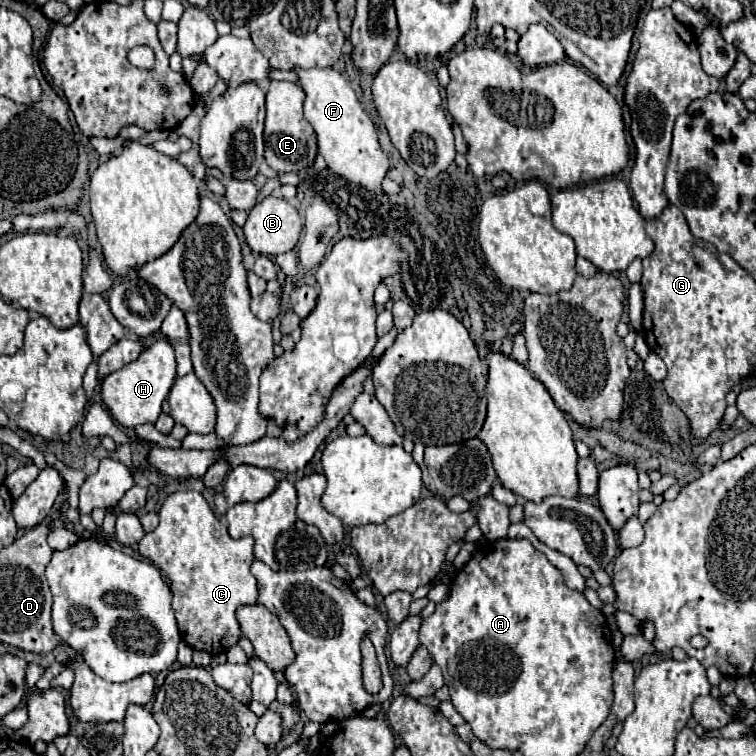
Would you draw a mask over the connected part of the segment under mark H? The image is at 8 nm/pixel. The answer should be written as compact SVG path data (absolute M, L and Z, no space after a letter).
M157 337L153 343L145 347L145 351L133 363L105 377L101 385L101 397L119 425L123 425L125 429L135 429L137 425L155 423L159 419L161 405L167 399L175 379L177 379L175 349L165 337Z

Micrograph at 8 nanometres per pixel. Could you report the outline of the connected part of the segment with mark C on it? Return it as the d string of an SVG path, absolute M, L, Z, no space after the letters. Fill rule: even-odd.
M177 491L169 495L159 511L157 529L147 533L139 541L139 553L145 559L149 559L155 567L159 567L161 573L169 579L169 587L173 593L173 611L177 617L179 633L191 649L207 651L209 655L219 655L229 647L237 645L239 639L243 637L239 621L235 619L235 611L243 605L255 605L259 595L257 579L249 571L251 563L255 561L253 543L255 541L251 537L231 539L227 533L227 527L215 517L205 497L197 491Z

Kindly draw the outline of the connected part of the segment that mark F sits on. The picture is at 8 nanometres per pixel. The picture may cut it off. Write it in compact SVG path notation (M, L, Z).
M327 67L327 69L295 69L299 75L299 85L307 93L305 99L305 119L313 125L317 133L319 143L319 155L327 161L327 167L347 179L349 183L355 183L359 187L365 187L373 195L385 195L383 191L383 179L389 173L389 157L381 149L375 125L371 117L363 111L363 105L359 103L355 91L345 81L345 77Z

